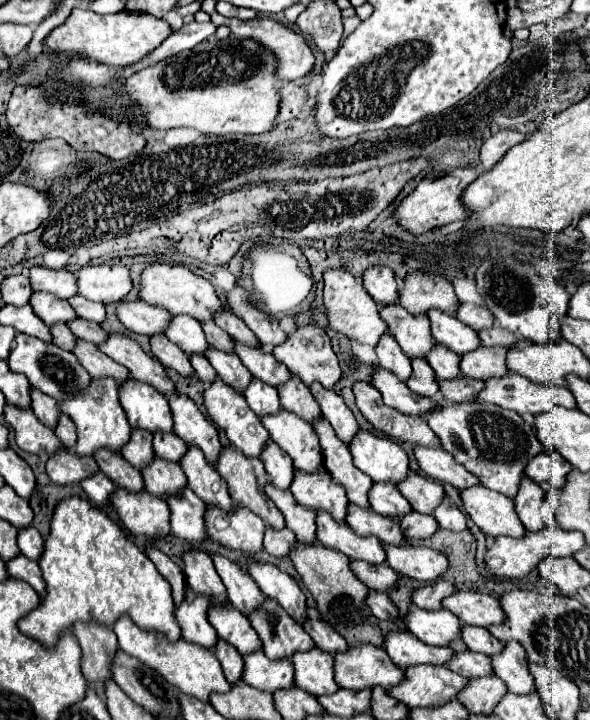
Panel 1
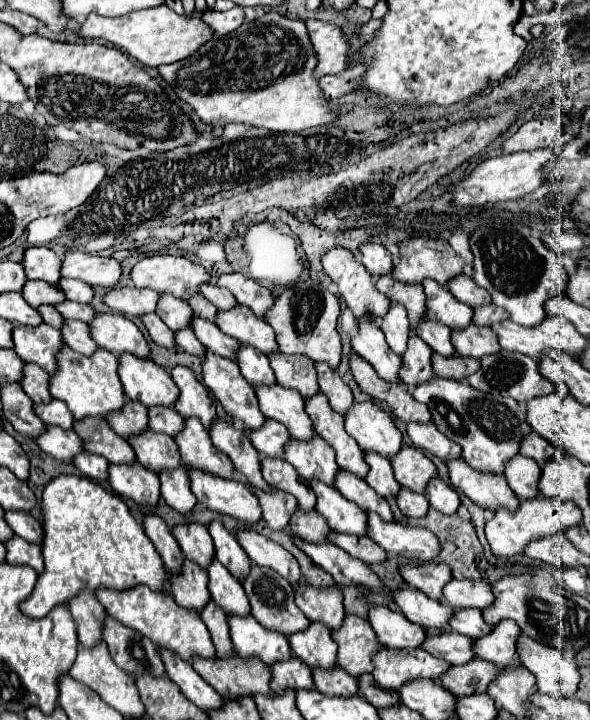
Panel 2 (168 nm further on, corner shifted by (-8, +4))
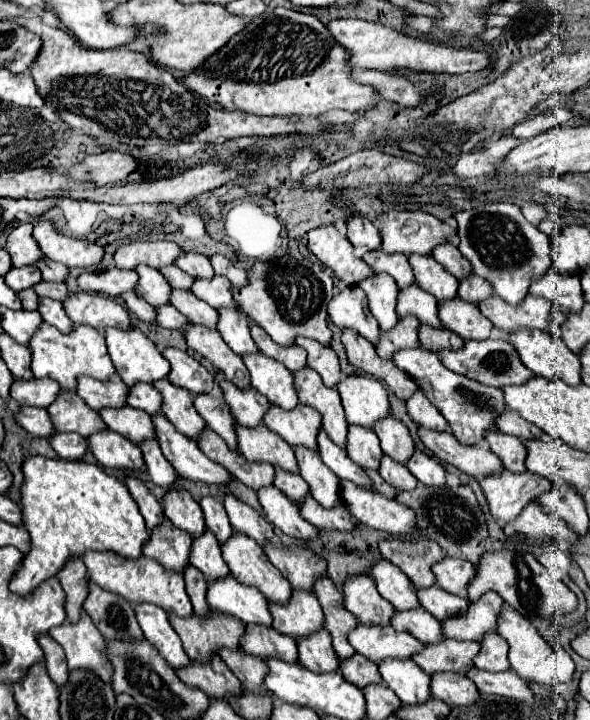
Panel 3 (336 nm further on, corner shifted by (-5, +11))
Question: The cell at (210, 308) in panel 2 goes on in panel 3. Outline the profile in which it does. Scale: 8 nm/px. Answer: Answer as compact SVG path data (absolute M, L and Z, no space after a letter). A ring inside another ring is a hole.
M169 265L169 267L163 267L159 269L163 273L163 277L167 279L167 283L173 287L173 289L183 289L183 291L191 291L193 287L193 277L189 277L185 271L177 269L175 265Z

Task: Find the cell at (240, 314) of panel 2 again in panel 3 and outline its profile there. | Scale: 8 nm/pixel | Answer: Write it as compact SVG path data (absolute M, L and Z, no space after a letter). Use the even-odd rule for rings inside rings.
M215 275L213 279L195 279L191 291L217 311L219 309L237 309L237 311L243 313L243 309L239 309L237 303L233 301L231 283L225 277Z

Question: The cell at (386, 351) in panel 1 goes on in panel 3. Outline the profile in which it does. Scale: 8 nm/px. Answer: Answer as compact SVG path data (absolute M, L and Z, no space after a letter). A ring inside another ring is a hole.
M377 273L373 279L365 279L359 285L367 293L369 309L373 313L373 317L379 321L381 331L393 329L399 321L399 315L395 311L399 287L393 281L393 277L385 275L385 273Z

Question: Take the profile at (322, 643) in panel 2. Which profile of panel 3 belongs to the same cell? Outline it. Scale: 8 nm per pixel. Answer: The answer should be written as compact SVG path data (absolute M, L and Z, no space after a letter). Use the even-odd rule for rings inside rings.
M293 591L293 597L287 605L269 605L269 609L273 615L273 629L293 639L309 637L321 631L325 623L323 611L313 593Z

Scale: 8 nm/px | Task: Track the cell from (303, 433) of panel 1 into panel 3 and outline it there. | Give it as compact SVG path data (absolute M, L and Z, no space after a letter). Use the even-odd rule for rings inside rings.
M263 353L245 355L243 363L249 369L253 389L265 395L273 405L285 411L295 409L295 405L299 405L293 385L293 373L285 365L265 357Z

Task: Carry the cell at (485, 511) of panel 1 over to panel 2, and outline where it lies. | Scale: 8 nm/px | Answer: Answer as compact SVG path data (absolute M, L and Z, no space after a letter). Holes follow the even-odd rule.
M462 458L446 460L450 484L464 492L474 504L482 508L496 508L496 504L504 504L506 508L516 508L516 494L508 488L506 478L502 474L484 474L468 466Z

